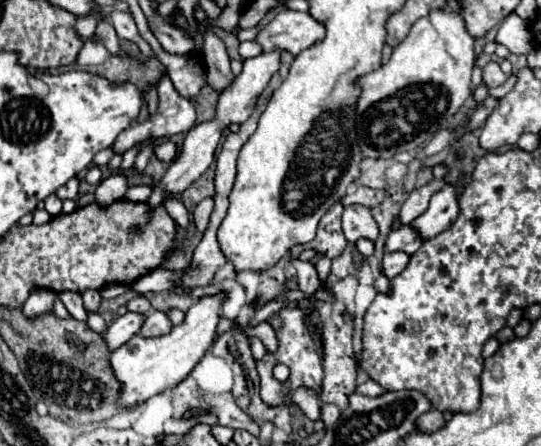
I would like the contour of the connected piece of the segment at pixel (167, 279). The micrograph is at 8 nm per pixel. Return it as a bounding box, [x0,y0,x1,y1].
[130,267,182,295]

